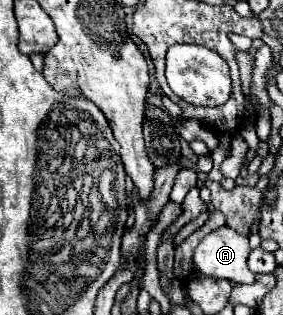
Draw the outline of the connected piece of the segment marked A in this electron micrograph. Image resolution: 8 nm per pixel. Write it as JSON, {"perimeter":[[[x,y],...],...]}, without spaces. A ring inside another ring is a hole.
{"perimeter":[[[218,227],[214,231],[210,231],[194,249],[194,267],[208,275],[208,277],[218,277],[218,279],[228,279],[234,285],[242,285],[242,283],[254,283],[256,275],[248,269],[246,259],[248,259],[248,237],[238,235],[234,229],[230,227]]]}

